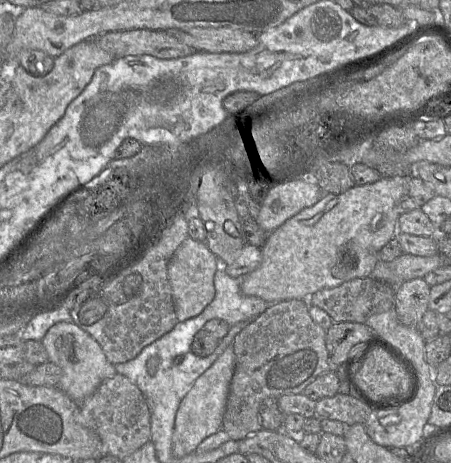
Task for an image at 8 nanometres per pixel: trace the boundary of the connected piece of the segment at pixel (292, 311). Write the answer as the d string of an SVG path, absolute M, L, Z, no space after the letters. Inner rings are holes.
M286 300L271 303L264 313L234 337L232 341L235 354L234 372L221 426L221 429L229 435L230 440L243 440L262 429L258 412L265 399L302 394L305 387L318 375L331 369L325 344L326 330L312 320L308 311L309 307L308 300Z

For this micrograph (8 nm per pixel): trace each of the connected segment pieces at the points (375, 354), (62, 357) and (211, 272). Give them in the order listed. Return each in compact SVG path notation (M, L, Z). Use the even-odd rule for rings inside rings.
M377 345L355 374L357 385L372 399L405 394L416 383L411 367L395 352Z
M58 322L52 325L41 342L48 353L49 361L62 370L57 386L76 402L92 395L103 380L116 374L115 365L107 360L99 343L73 322Z
M187 237L176 249L168 264L168 279L179 322L198 316L212 302L215 297L214 276L217 269L218 258L205 241Z

